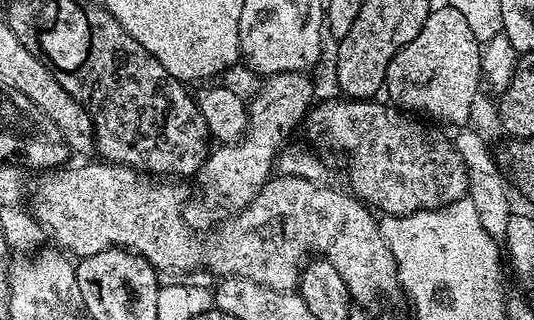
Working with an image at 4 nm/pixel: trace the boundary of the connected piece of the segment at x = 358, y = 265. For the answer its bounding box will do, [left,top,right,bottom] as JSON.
[28,160,399,303]

